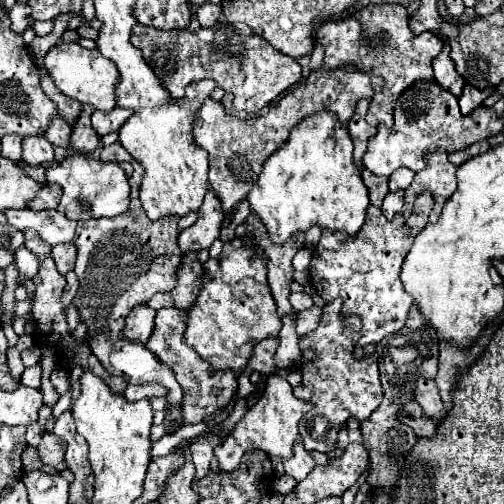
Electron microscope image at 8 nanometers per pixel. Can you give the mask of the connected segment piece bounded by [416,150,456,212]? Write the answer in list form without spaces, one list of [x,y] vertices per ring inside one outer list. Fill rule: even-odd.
[[[444,150],[426,152],[426,168],[416,178],[424,190],[432,192],[436,212],[456,192],[456,166],[448,162]]]

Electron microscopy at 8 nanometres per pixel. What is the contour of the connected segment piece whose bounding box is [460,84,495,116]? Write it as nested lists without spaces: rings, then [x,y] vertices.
[[[464,86],[462,96],[460,96],[460,110],[464,116],[468,116],[472,110],[476,110],[478,106],[482,106],[484,98],[488,98],[495,91],[495,87],[487,88],[486,90],[474,90],[472,86]]]

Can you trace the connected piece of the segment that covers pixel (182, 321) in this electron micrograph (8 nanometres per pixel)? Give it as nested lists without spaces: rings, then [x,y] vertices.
[[[176,306],[158,310],[154,332],[152,332],[150,340],[146,342],[146,348],[150,352],[154,352],[160,358],[160,362],[164,362],[176,374],[176,380],[180,382],[182,392],[184,392],[184,398],[182,398],[184,424],[196,424],[196,422],[202,422],[204,418],[212,416],[216,410],[228,406],[228,402],[232,400],[232,396],[238,388],[238,382],[236,382],[236,374],[232,374],[232,370],[224,370],[224,372],[214,370],[212,366],[208,366],[208,362],[204,362],[196,354],[196,350],[186,346],[186,342],[184,342],[186,320],[188,320],[188,310],[178,310]]]

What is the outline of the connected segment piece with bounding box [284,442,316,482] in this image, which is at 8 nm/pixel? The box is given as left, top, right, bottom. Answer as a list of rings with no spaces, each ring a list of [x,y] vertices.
[[[296,442],[294,446],[294,456],[284,460],[284,470],[288,476],[292,476],[296,482],[302,482],[306,478],[308,472],[312,472],[316,466],[314,458],[304,450],[304,446],[300,442]]]

